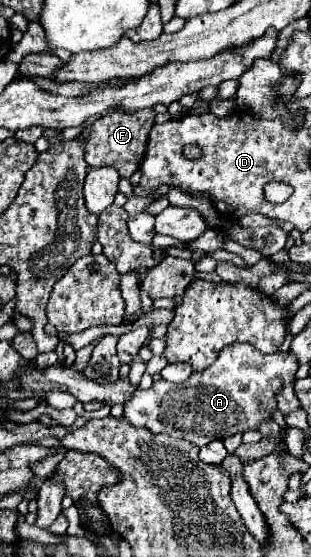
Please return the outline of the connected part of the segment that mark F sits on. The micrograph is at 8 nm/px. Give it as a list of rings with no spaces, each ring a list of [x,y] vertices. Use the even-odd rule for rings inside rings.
[[[141,109],[137,113],[107,113],[101,119],[97,119],[93,125],[85,127],[79,139],[85,143],[87,165],[89,167],[109,165],[115,167],[121,177],[131,177],[141,167],[153,119],[155,119],[153,109]]]

